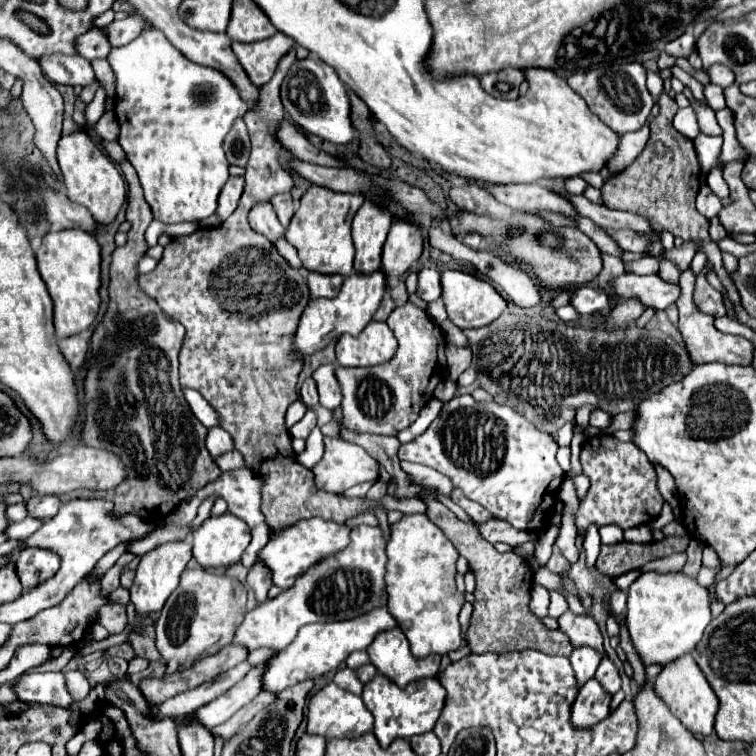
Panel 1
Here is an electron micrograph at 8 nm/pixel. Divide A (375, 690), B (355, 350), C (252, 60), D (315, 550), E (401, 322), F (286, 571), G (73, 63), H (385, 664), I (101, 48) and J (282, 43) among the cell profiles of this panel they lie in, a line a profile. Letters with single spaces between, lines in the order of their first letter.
A
B
C J
D F
E
G
H
I

